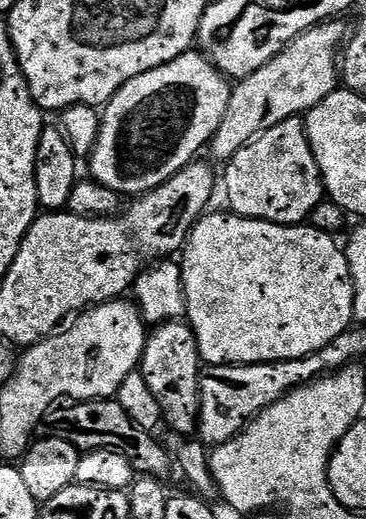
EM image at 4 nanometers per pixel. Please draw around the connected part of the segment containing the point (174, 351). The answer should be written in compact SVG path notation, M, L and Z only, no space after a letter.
M186 321L161 322L148 333L141 373L153 396L157 396L157 404L161 404L164 423L171 425L176 435L194 435L199 425L201 359L195 334Z

